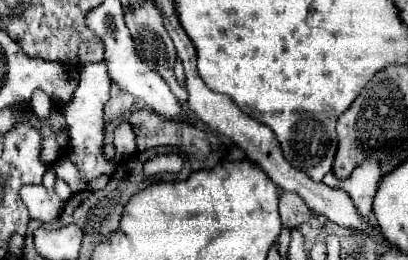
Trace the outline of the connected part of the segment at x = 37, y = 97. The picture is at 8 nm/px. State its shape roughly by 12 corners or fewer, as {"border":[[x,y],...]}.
{"border":[[43,91],[31,97],[33,111],[47,119],[51,115],[51,99]]}

